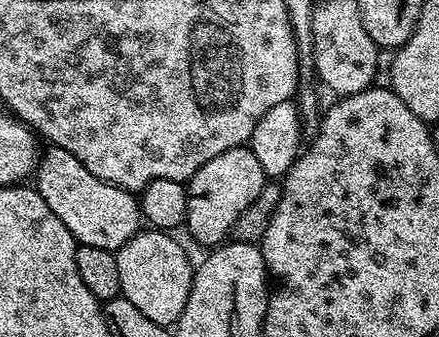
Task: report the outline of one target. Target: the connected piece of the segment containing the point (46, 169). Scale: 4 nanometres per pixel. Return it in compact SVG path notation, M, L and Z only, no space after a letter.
M54 145L40 154L33 186L41 197L45 197L45 205L61 217L61 225L69 229L76 244L97 245L97 249L116 252L141 230L144 222L138 198L132 192L93 177L73 153Z

